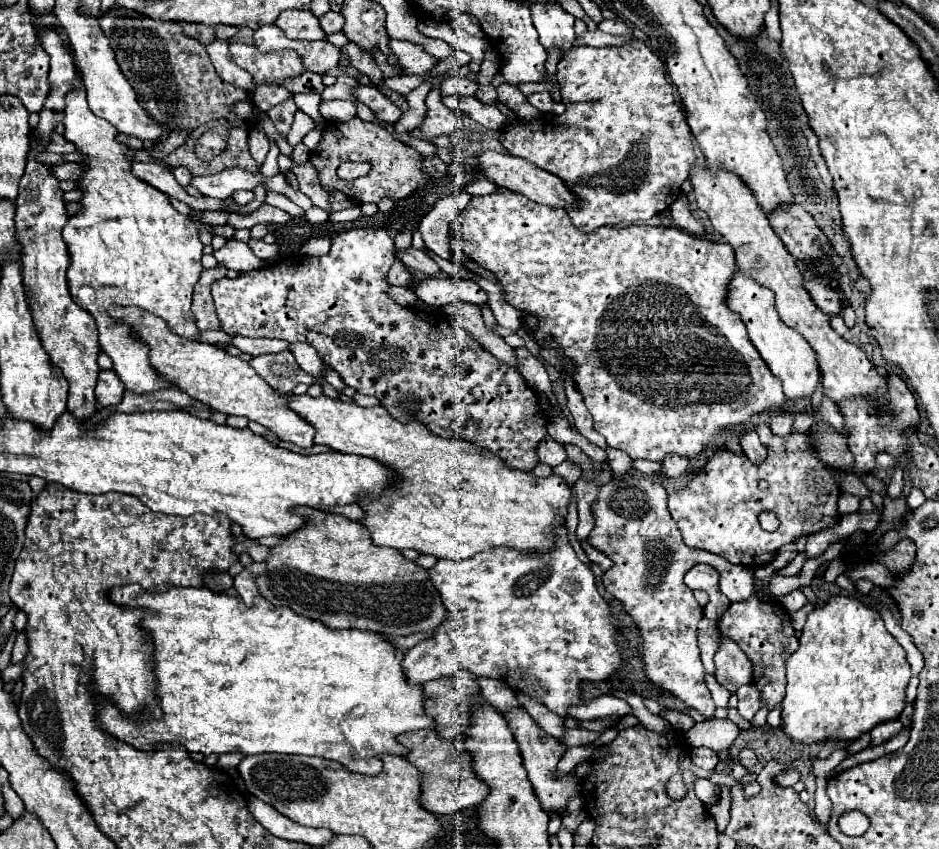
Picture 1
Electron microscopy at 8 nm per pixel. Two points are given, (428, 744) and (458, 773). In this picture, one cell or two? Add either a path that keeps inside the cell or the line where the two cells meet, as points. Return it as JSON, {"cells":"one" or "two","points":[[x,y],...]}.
{"cells":"one","points":[[430,756]]}

